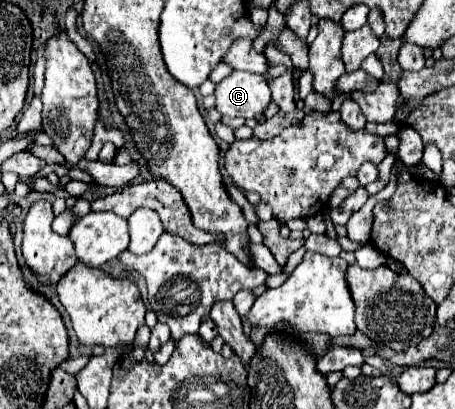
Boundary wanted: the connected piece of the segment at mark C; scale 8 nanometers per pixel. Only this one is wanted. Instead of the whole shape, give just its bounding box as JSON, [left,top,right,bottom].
[216,71,270,119]

